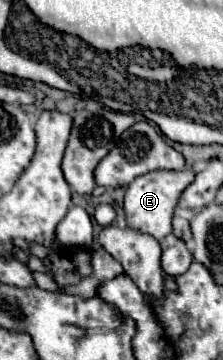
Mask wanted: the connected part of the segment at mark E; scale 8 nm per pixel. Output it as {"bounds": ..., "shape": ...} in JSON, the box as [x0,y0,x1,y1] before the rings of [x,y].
{"bounds":[124,167,194,241],"shape":[[[190,167],[182,171],[150,171],[142,177],[136,177],[128,187],[126,187],[126,197],[124,197],[124,213],[126,213],[126,223],[142,233],[150,233],[158,241],[162,241],[170,231],[172,231],[172,213],[178,203],[180,193],[194,181],[194,171]]]}

